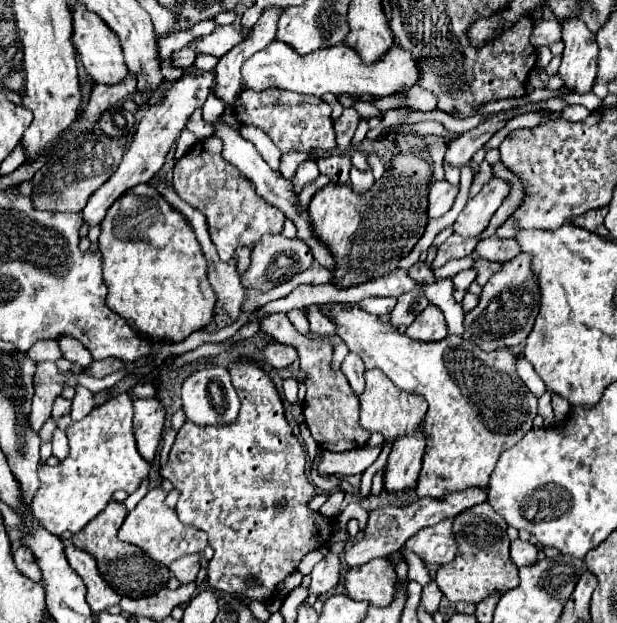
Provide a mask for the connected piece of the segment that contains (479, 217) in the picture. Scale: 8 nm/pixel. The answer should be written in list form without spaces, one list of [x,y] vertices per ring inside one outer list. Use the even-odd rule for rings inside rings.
[[[494,176],[494,180],[490,180],[490,184],[486,184],[486,188],[478,192],[478,196],[474,196],[474,200],[468,200],[466,208],[460,212],[458,220],[452,226],[454,232],[464,238],[478,236],[486,228],[490,216],[508,196],[508,192],[510,192],[510,182]]]

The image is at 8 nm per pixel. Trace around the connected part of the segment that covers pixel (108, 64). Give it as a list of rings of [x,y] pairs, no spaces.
[[[76,4],[72,20],[74,20],[72,42],[74,42],[76,50],[80,52],[80,58],[82,58],[86,72],[92,76],[92,80],[96,84],[108,84],[108,86],[120,84],[128,76],[128,68],[124,64],[124,56],[122,56],[122,48],[118,44],[118,36],[114,36],[114,32],[110,32],[106,22],[98,14],[88,12],[86,8],[82,8],[82,4]]]

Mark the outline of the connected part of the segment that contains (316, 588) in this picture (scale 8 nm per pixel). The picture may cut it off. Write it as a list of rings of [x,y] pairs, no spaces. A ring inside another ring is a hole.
[[[328,554],[312,570],[312,582],[308,592],[314,596],[332,594],[340,582],[340,558],[338,554]]]

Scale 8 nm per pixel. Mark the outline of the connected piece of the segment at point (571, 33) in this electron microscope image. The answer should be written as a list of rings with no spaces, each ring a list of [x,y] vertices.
[[[564,20],[562,42],[564,52],[558,76],[570,92],[588,94],[596,76],[596,36],[586,28],[586,24],[582,24],[582,20]]]

